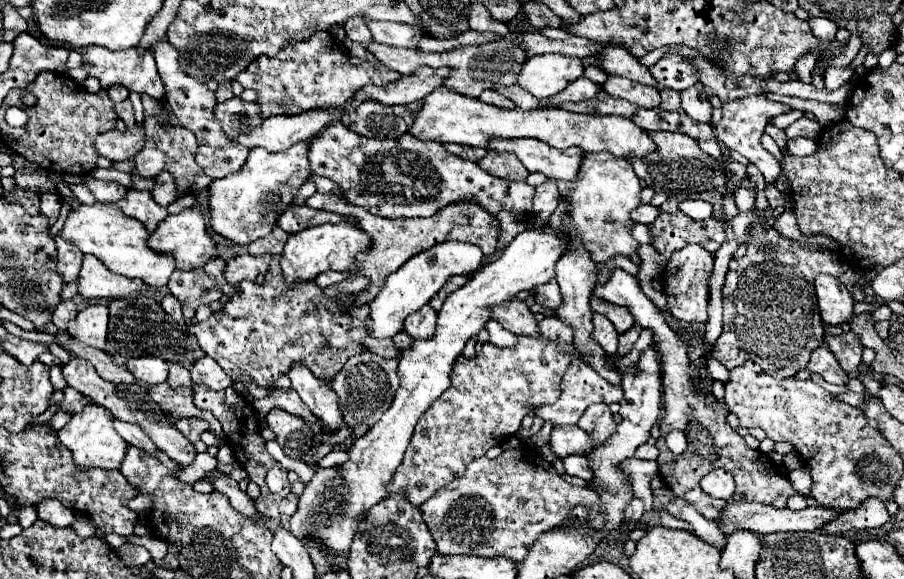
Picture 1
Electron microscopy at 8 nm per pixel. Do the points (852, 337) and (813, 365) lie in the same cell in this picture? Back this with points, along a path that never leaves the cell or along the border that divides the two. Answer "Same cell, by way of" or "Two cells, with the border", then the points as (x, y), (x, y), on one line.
Two cells, with the border (824, 344), (826, 344), (831, 353), (834, 353), (834, 356), (836, 356), (836, 358), (838, 359), (840, 366), (843, 368), (843, 371), (850, 376)

